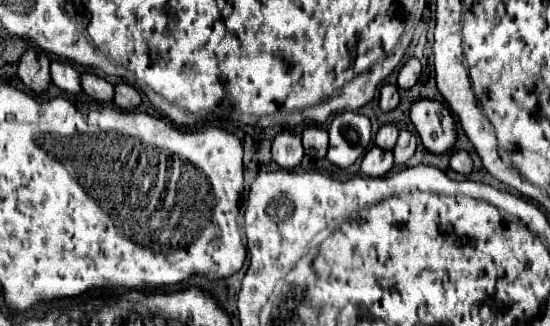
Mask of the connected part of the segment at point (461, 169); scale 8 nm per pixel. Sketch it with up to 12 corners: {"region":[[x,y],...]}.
{"region":[[465,150],[451,156],[451,168],[459,174],[473,170],[473,160]]}

